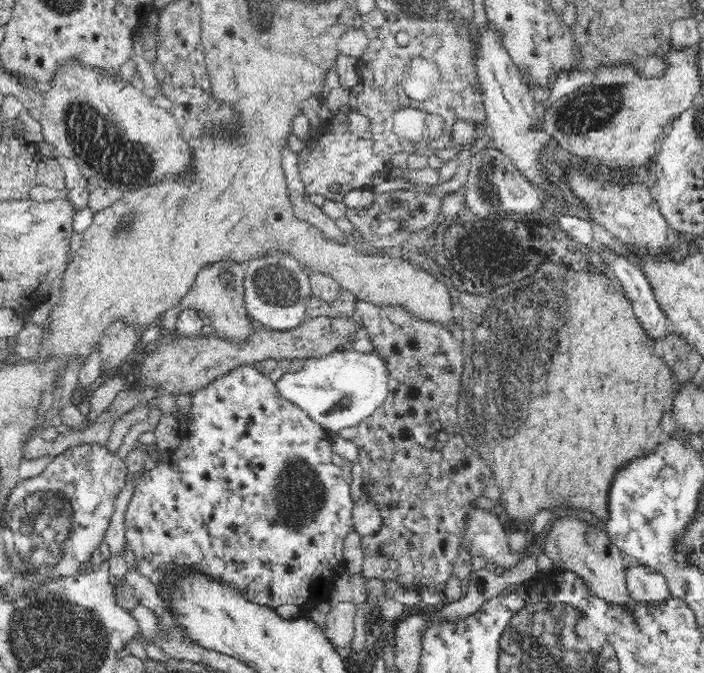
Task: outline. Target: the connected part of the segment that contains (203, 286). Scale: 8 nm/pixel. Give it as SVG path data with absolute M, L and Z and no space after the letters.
M232 262L208 265L192 285L192 292L179 303L178 308L180 308L180 312L193 309L201 315L207 316L211 320L214 336L228 339L239 345L248 344L253 339L254 328L258 327L258 324L251 318L246 301L244 301L244 294L246 294L244 279L244 265L236 265Z

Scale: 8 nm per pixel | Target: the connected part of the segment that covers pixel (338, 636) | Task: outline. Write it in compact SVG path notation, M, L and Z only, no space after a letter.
M339 602L333 604L326 617L325 638L339 651L347 652L355 634L354 603Z

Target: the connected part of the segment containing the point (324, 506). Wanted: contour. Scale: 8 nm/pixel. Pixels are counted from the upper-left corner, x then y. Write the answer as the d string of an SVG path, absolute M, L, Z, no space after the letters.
M244 363L193 394L191 407L182 423L179 436L180 445L170 456L170 464L164 466L162 462L158 462L140 477L140 482L135 483L133 496L125 511L125 540L134 553L138 573L156 586L160 598L166 602L172 602L178 596L183 586L182 580L202 576L228 586L228 589L232 589L232 592L245 601L260 606L276 609L282 604L310 604L314 600L314 588L328 582L340 570L340 560L345 560L344 541L348 534L355 530L352 514L355 501L351 495L351 485L344 480L342 466L332 463L331 456L334 451L330 446L328 433L318 426L307 412L284 398L277 383L268 375L256 369L254 364Z

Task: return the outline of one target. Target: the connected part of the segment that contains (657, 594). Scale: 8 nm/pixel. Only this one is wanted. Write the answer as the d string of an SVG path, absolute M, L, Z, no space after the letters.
M627 563L627 587L631 597L648 609L665 608L665 602L674 599L667 578L661 573L648 573L642 567Z

